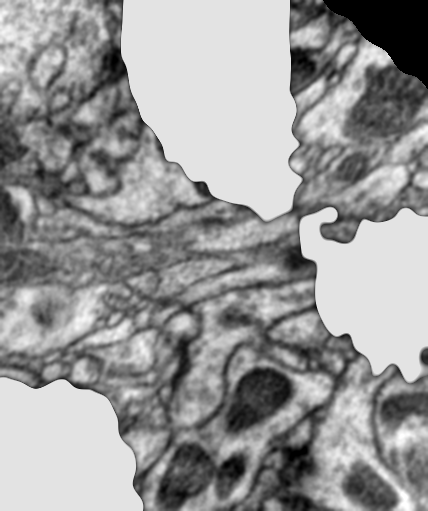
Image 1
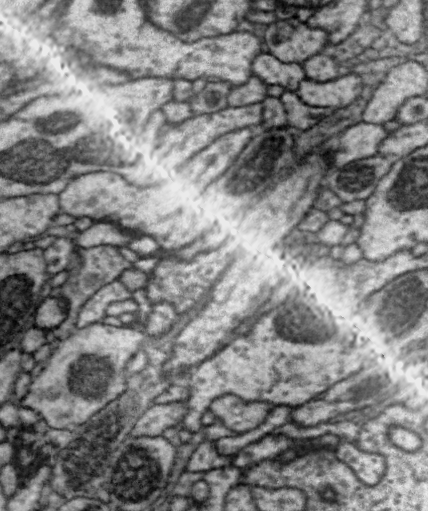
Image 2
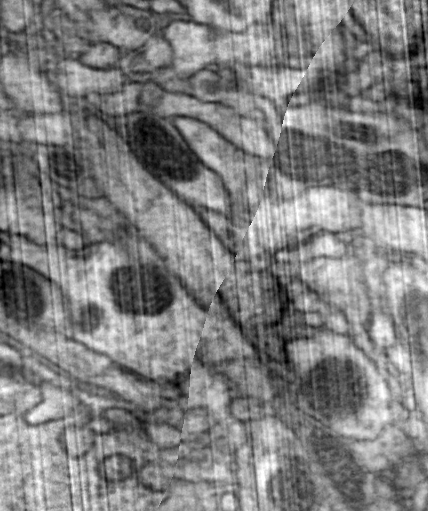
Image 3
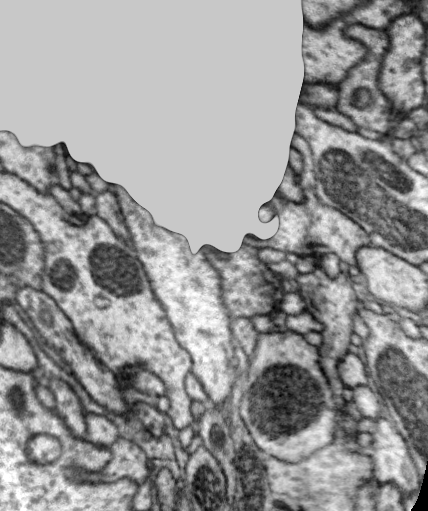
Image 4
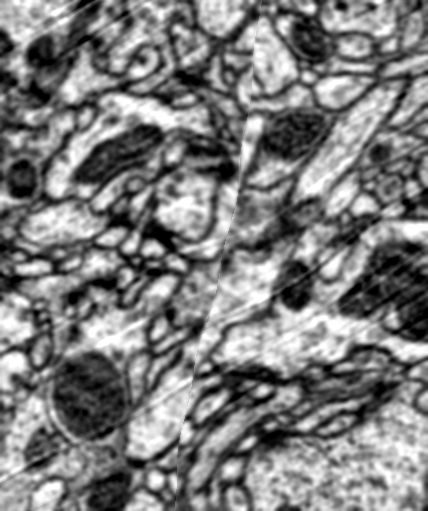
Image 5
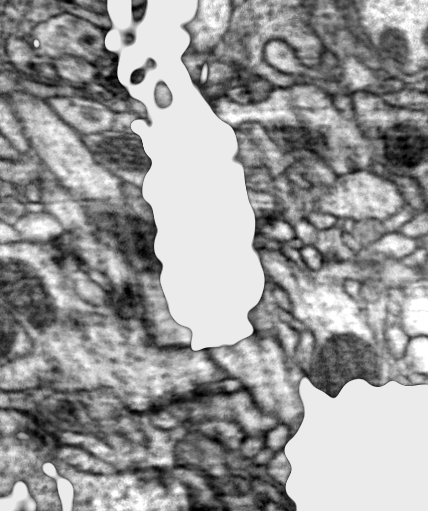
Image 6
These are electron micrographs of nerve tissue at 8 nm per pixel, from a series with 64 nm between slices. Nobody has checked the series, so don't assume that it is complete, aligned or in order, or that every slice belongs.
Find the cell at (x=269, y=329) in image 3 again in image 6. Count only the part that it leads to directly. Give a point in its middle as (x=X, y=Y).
(x=304, y=353)

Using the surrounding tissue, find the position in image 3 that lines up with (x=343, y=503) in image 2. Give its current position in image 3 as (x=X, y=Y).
(x=102, y=476)

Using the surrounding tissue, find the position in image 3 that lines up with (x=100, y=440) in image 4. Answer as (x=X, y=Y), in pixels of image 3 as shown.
(x=167, y=446)

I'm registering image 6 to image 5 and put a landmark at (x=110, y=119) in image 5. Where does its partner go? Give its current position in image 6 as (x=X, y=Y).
(x=317, y=107)

